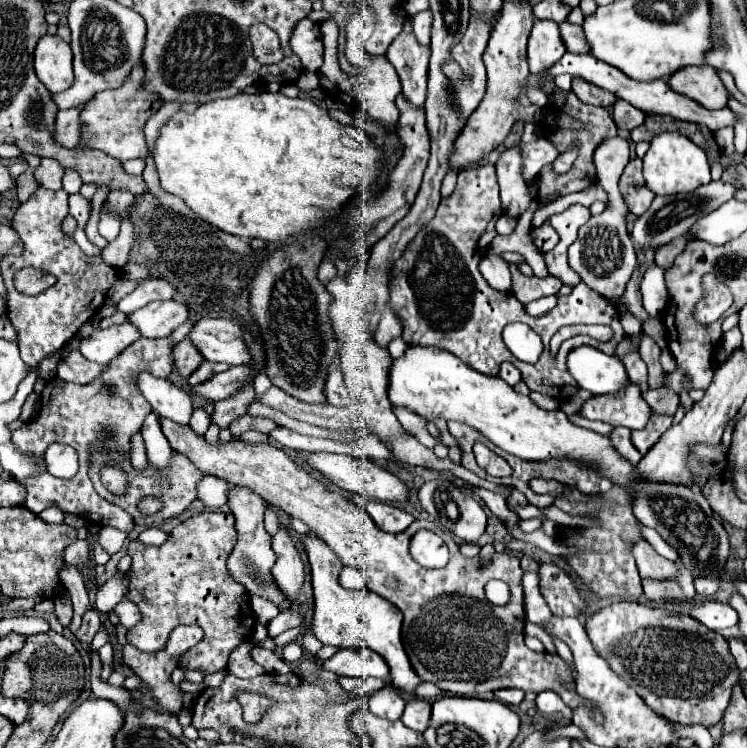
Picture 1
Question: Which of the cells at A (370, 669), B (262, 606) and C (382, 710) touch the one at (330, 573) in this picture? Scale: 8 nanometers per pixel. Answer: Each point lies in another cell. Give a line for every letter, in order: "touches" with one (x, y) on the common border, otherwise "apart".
A: touches (376, 652)
B: apart
C: touches (394, 686)

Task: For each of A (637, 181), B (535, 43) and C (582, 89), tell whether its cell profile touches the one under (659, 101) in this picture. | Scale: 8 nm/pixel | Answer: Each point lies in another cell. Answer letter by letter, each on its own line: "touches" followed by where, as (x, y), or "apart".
A: apart
B: touches (555, 62)
C: touches (597, 86)

